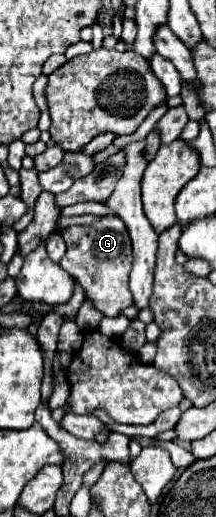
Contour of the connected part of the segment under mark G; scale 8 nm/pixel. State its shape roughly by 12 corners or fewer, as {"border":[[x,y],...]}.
{"border":[[119,217],[63,231],[61,267],[109,317],[133,305]]}

